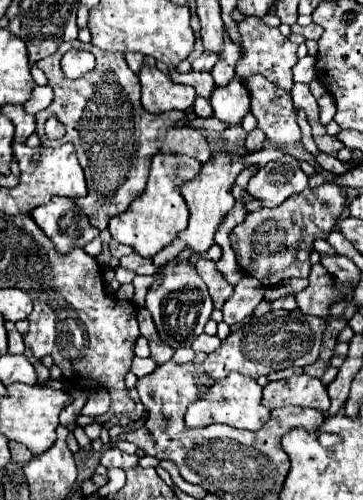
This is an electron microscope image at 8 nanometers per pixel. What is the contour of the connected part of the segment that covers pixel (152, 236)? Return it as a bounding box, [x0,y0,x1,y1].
[109,153,201,257]

